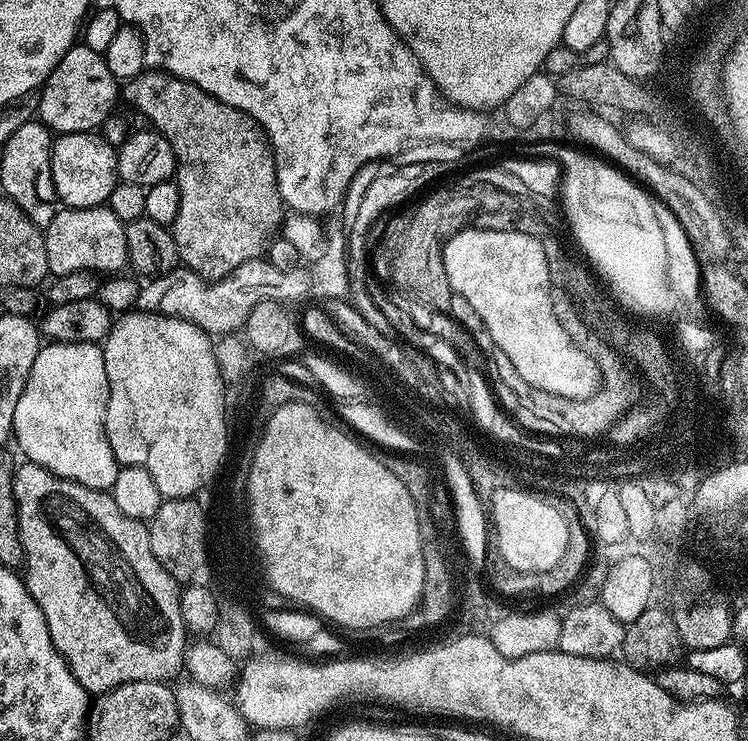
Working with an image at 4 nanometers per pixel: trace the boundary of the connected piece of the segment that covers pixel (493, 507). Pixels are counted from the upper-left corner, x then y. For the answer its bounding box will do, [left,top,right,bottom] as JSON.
[490,486,565,568]

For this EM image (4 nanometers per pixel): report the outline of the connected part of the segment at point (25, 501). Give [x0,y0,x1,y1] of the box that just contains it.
[12,462,186,694]

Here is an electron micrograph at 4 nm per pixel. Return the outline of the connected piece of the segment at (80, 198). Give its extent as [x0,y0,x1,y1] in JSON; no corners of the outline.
[52,132,118,208]

